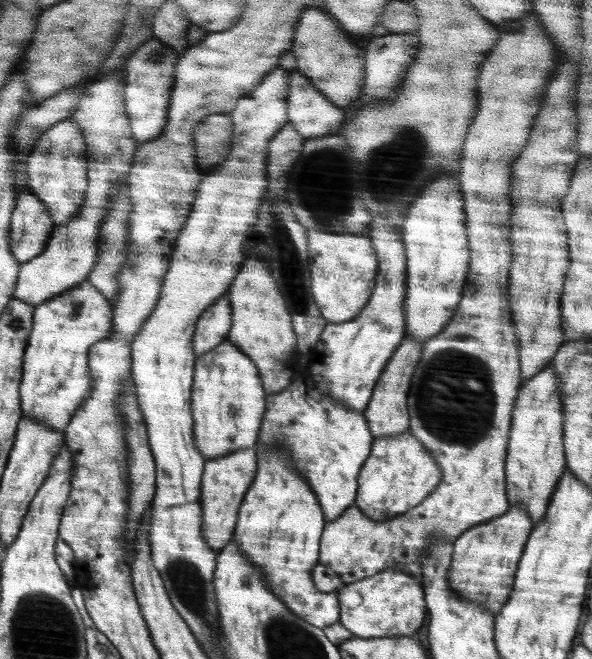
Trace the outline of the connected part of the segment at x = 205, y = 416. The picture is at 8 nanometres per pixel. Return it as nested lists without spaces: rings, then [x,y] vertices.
[[[232,341],[199,357],[196,366],[193,408],[196,420],[196,443],[207,460],[222,457],[257,444],[266,417],[267,391],[262,374],[248,354]]]

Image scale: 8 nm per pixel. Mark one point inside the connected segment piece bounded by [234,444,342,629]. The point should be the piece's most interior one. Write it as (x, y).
(280, 525)

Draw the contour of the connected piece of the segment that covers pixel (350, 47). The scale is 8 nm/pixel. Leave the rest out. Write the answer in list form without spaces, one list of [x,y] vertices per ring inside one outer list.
[[[312,6],[300,15],[299,24],[295,26],[295,45],[292,46],[295,70],[307,76],[318,90],[332,98],[337,107],[344,109],[358,100],[363,92],[368,50],[356,44],[336,17],[326,12]]]

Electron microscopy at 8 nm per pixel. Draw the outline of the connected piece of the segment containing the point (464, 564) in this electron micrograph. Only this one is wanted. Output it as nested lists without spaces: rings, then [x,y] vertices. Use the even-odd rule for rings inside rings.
[[[516,503],[499,517],[484,521],[460,534],[454,542],[451,570],[448,570],[448,583],[452,591],[466,601],[486,607],[496,616],[511,596],[520,557],[523,556],[533,528],[526,505]]]

